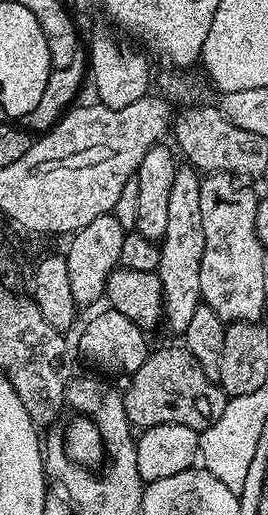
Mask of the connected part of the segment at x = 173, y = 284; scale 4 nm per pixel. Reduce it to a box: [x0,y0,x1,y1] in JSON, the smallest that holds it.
[157,165,204,334]

